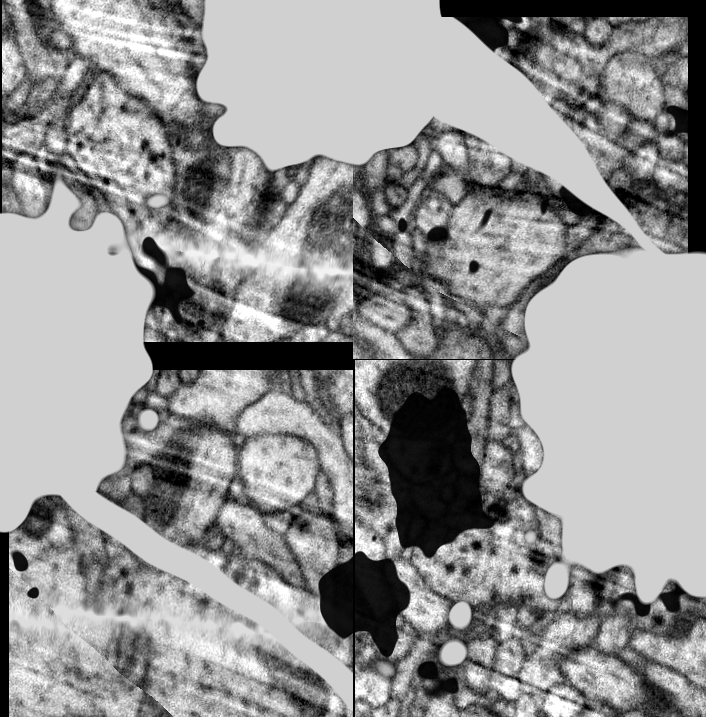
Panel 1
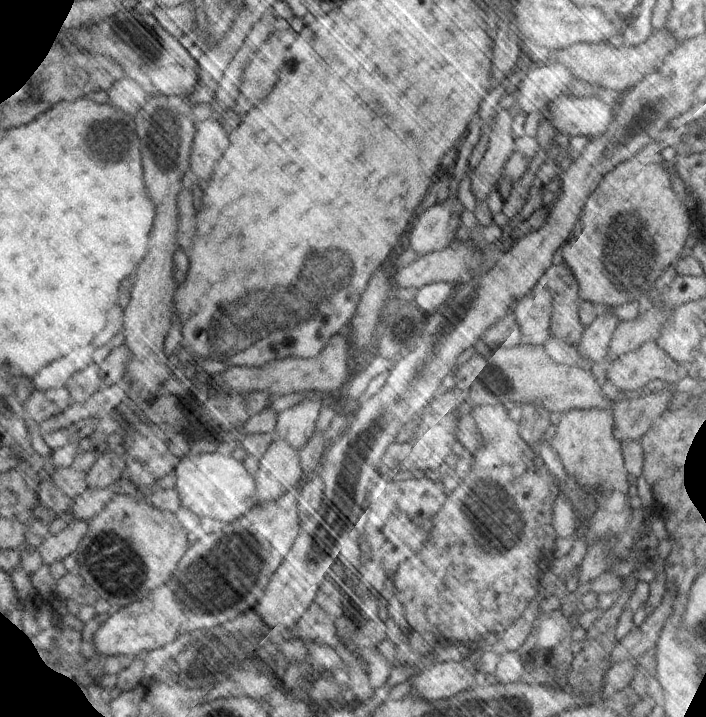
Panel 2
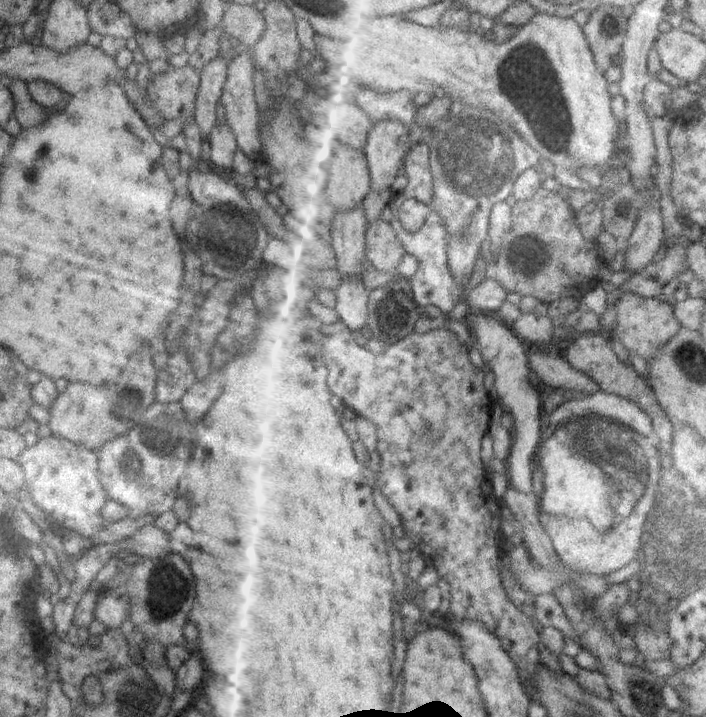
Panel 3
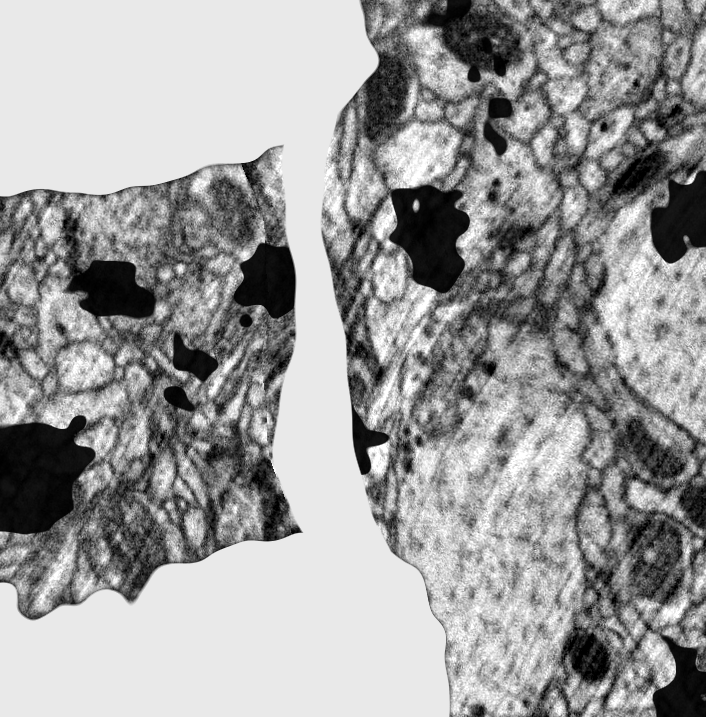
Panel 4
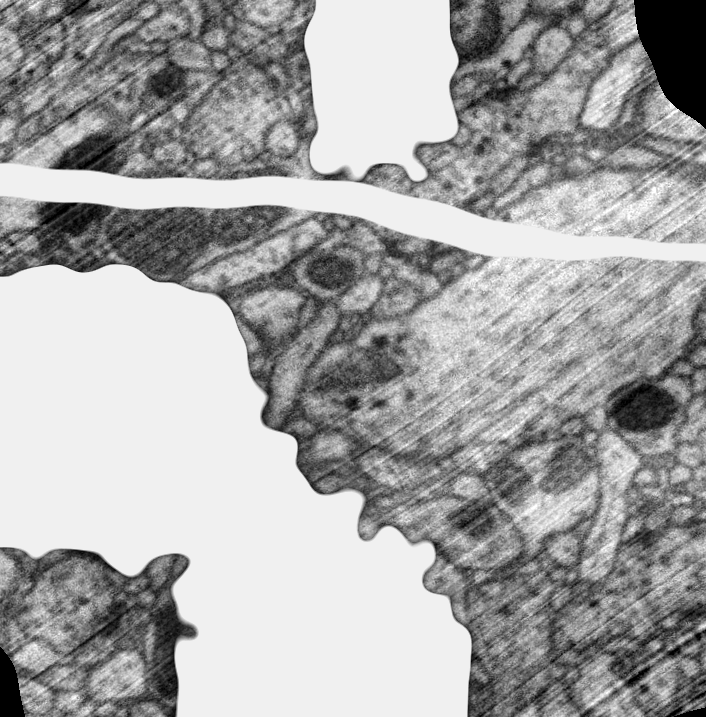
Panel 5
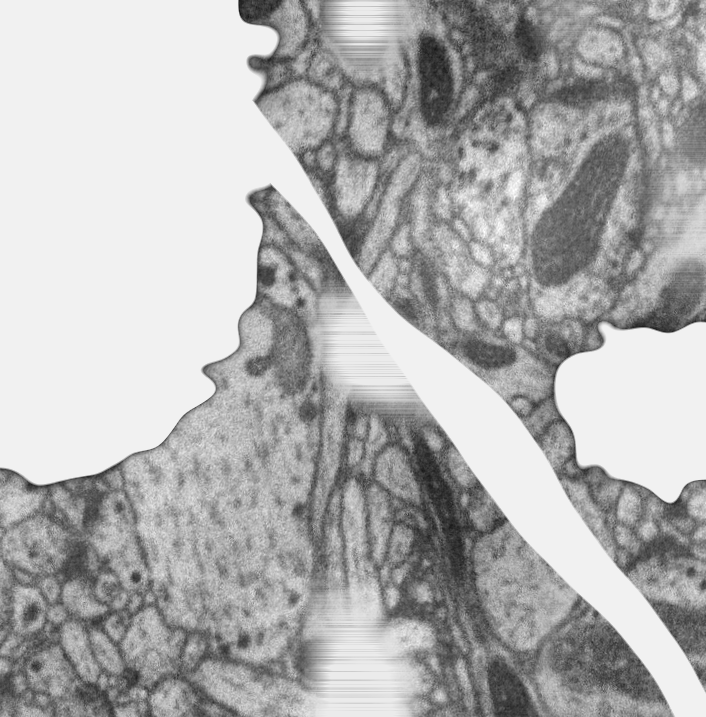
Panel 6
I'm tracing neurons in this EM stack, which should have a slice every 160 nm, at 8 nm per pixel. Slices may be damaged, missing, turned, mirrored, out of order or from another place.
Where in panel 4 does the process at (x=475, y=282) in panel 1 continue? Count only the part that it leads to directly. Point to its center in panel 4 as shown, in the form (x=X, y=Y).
(x=130, y=553)

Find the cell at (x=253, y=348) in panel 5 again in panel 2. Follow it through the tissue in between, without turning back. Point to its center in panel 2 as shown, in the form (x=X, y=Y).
(x=295, y=428)

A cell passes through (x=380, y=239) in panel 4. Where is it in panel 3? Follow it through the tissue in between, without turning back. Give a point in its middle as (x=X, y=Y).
(x=350, y=180)

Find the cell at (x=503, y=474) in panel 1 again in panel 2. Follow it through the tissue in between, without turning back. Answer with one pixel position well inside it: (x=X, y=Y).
(x=212, y=139)

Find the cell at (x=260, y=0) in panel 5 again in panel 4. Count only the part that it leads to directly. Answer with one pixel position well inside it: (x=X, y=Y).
(x=83, y=367)

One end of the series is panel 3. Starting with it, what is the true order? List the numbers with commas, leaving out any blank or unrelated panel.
3, 5, 4, 2, 6, 1

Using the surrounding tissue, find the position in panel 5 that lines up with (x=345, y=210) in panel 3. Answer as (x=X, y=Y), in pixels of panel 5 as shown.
(x=251, y=338)

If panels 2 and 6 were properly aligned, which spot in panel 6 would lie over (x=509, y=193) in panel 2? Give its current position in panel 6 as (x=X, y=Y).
(x=404, y=537)

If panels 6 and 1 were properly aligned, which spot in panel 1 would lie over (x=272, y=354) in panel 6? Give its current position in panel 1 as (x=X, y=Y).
(x=299, y=710)

